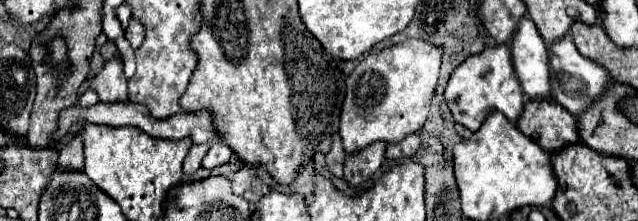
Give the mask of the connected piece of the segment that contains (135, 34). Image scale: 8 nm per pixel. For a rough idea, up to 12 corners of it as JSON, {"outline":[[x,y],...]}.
{"outline":[[130,18],[126,40],[138,48],[146,38],[144,26]]}

